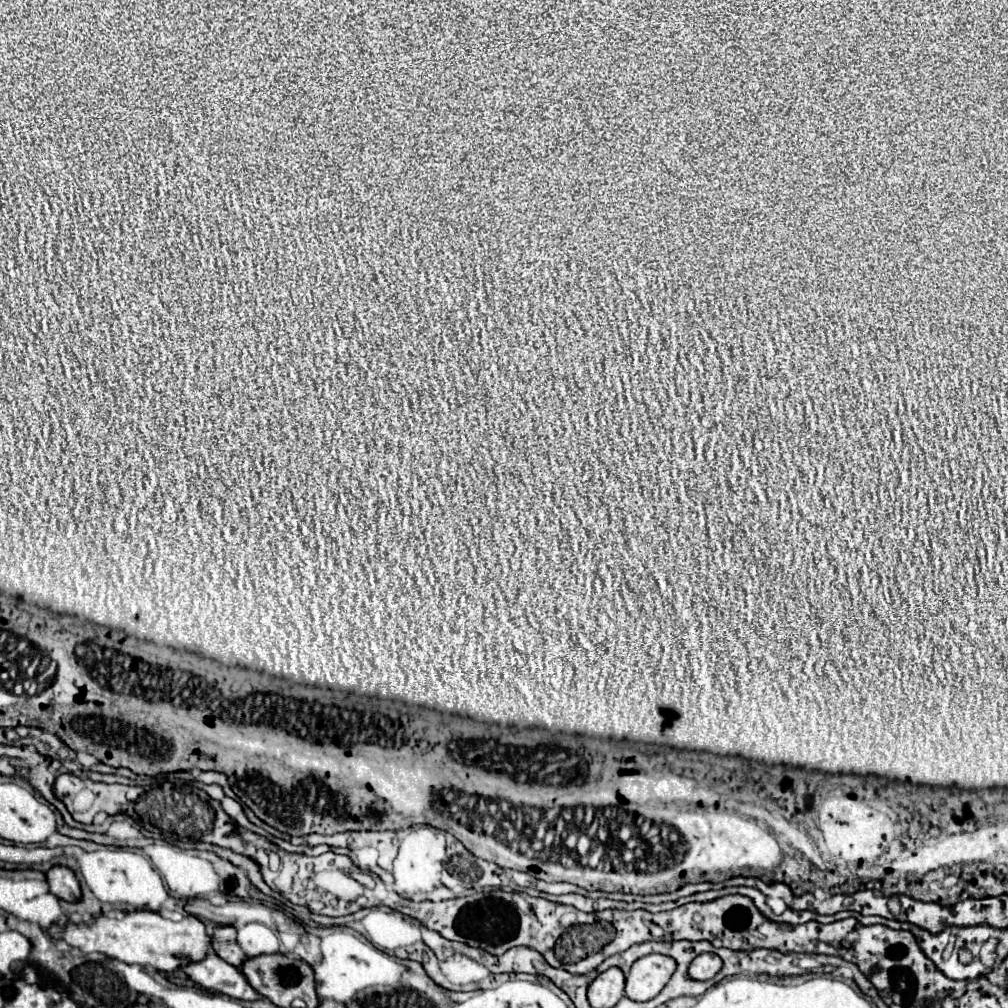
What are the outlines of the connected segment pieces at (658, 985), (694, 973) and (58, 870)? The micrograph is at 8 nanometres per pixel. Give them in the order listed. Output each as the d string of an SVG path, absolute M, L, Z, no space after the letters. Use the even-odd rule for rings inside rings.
M646 955L638 959L626 975L626 995L632 1001L654 999L670 981L676 961L666 955Z
M702 953L690 963L688 977L696 981L706 981L706 979L712 979L720 969L722 969L722 959L718 955Z
M56 865L50 871L46 871L48 891L62 899L62 901L78 901L80 899L80 885L72 869L64 865Z

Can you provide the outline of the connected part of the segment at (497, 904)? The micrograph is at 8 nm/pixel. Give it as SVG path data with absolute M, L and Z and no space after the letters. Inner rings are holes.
M382 889L380 899L376 901L378 901L376 905L390 905L390 907L394 905L396 911L418 917L428 929L438 931L442 937L450 941L462 941L470 947L484 949L496 957L506 953L512 947L536 949L552 967L560 967L558 959L554 957L554 945L560 939L560 935L576 923L588 923L594 919L594 913L582 913L576 907L558 905L548 899L530 897L526 893L524 895L504 893L500 889L494 889L492 893L474 893L462 899L450 899L450 901L440 901L440 903L432 903L432 901L416 903L416 901L402 899L398 893ZM416 913L424 913L424 915L416 915Z

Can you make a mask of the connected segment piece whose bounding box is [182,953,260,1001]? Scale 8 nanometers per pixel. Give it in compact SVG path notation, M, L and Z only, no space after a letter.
M208 953L204 961L192 961L192 965L184 965L182 971L206 991L224 993L228 997L244 1001L254 1001L260 997L248 985L246 977L234 965L220 959L216 953Z

